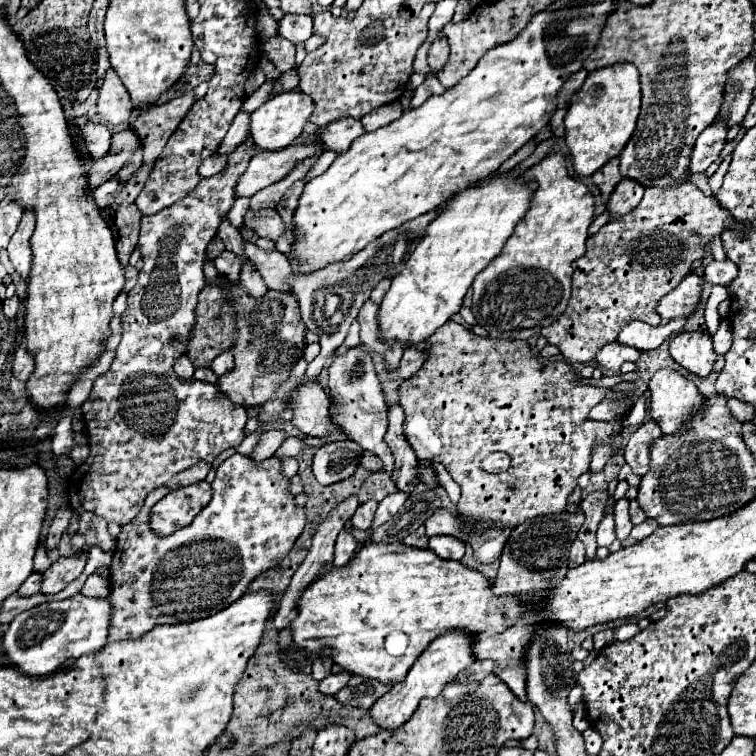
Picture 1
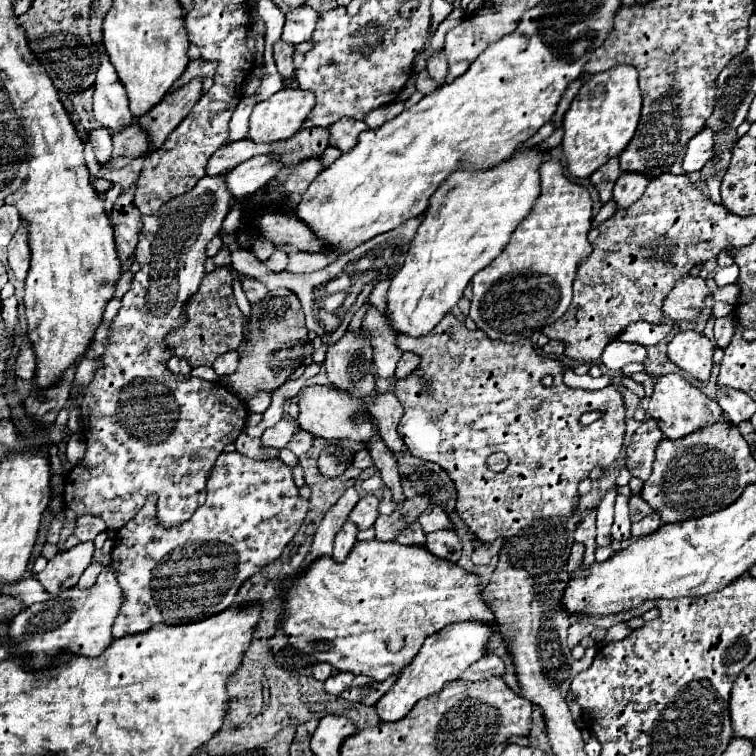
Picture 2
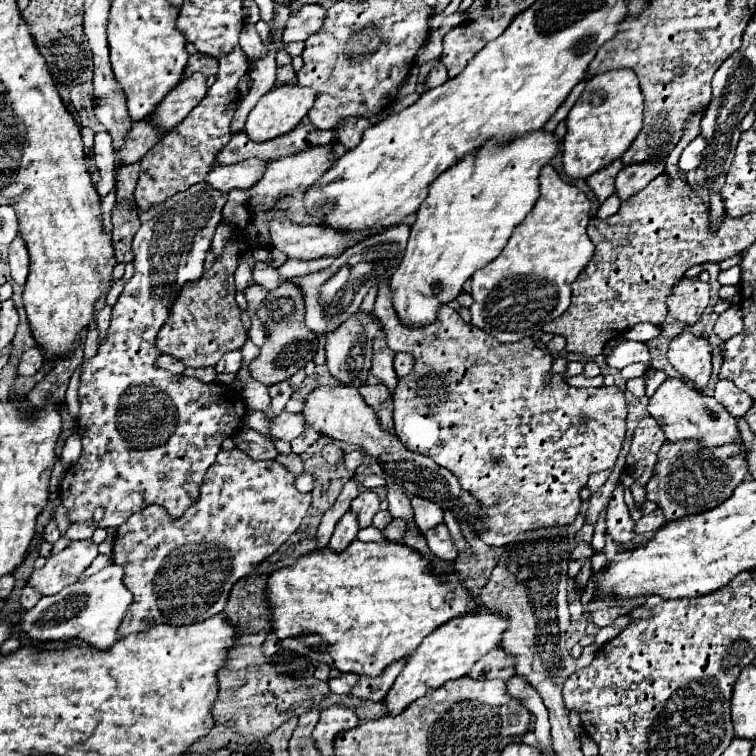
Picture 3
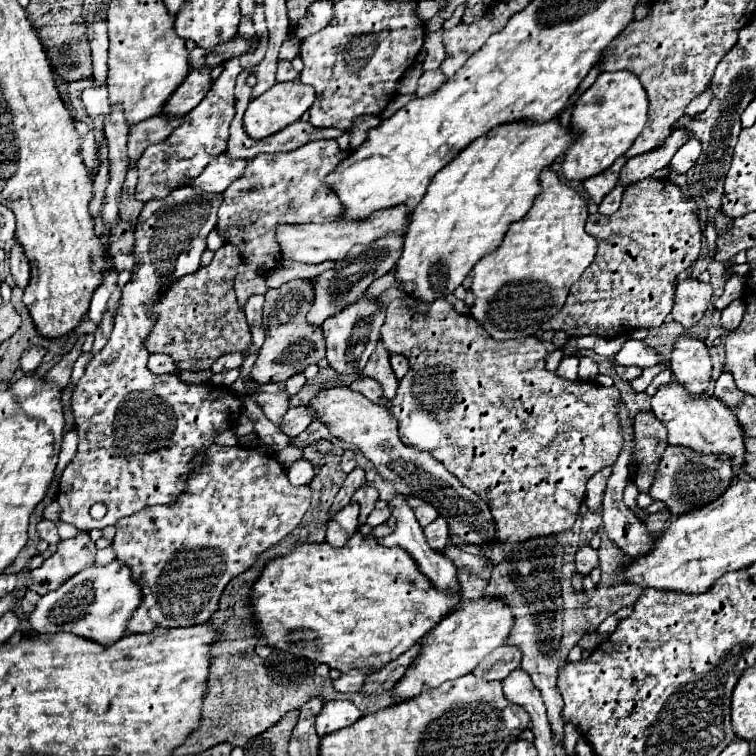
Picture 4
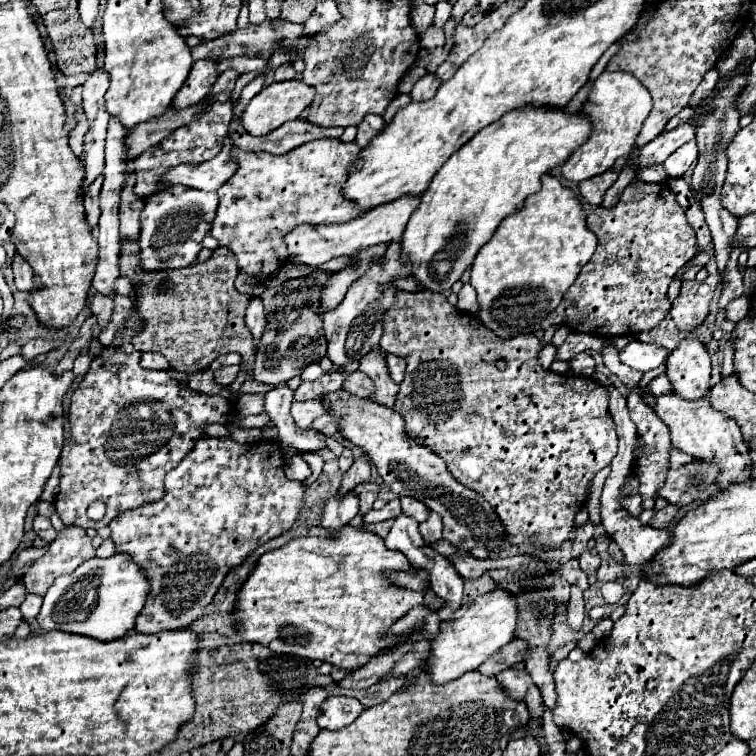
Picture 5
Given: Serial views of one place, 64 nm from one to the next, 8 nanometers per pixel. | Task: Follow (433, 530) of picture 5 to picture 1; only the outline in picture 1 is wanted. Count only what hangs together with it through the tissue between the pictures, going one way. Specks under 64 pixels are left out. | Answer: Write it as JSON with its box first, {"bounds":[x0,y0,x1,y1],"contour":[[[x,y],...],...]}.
{"bounds":[428,536,464,560],"contour":[[[432,536],[428,548],[446,560],[460,560],[464,556],[464,542],[454,536]]]}

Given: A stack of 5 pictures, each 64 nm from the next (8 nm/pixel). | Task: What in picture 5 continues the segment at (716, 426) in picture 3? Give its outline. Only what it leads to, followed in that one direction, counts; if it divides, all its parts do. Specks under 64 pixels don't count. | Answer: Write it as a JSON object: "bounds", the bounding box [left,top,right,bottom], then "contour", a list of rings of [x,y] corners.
{"bounds":[654,392,752,490],"contour":[[[670,392],[670,394],[664,394],[658,398],[654,412],[668,426],[670,436],[672,436],[672,446],[676,450],[720,468],[720,474],[716,476],[716,486],[720,490],[728,488],[730,484],[744,482],[744,480],[752,478],[750,476],[752,474],[750,448],[744,442],[738,424],[734,420],[726,418],[724,414],[720,414],[718,410],[712,410],[708,398],[700,398],[700,400],[690,402],[690,400],[676,396],[674,392]]]}

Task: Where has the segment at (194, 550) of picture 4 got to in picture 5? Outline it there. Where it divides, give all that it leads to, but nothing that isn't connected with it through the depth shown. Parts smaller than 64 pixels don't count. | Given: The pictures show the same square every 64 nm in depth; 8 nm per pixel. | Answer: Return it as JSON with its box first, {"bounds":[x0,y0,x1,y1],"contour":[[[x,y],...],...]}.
{"bounds":[108,436,302,634],"contour":[[[202,436],[188,456],[166,474],[162,500],[122,512],[108,524],[116,552],[130,554],[152,584],[148,602],[136,618],[136,630],[142,634],[178,630],[204,616],[204,608],[218,592],[226,572],[232,566],[242,564],[258,544],[288,530],[298,516],[302,498],[302,484],[284,474],[284,454],[278,442],[258,440],[254,444],[238,444],[232,438]]]}

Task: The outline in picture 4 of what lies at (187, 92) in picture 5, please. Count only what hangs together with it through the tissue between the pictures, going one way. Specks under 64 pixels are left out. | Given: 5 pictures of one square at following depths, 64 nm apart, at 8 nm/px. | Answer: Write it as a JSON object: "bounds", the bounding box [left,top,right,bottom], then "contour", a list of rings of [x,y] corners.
{"bounds":[164,66,212,116],"contour":[[[202,66],[198,70],[192,70],[188,74],[188,78],[180,84],[180,88],[172,94],[172,98],[166,102],[164,114],[184,116],[192,108],[196,108],[202,102],[202,98],[206,96],[206,92],[210,90],[210,86],[212,86],[210,72],[212,70],[208,66]]]}

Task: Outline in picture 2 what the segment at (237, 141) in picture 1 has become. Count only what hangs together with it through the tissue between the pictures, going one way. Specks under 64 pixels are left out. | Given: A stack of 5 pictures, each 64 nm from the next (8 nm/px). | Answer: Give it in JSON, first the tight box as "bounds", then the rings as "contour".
{"bounds":[228,94,258,142],"contour":[[[258,94],[244,96],[240,100],[240,104],[236,106],[236,112],[232,114],[232,120],[230,120],[230,138],[228,138],[228,142],[248,138],[248,118],[250,118],[250,112],[252,112],[256,102],[258,102]]]}

